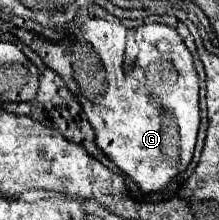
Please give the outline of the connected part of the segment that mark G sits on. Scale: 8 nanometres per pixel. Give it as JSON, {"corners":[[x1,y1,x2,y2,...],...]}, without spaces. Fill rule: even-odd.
{"corners":[[157,22,141,26,141,82,125,82,125,68,123,68,123,74,119,74,119,76,107,76,107,70,101,64,101,58,97,58,93,42,81,42,81,40,75,42,73,40,71,50,67,52,65,40,51,42,47,38,41,38,35,34,25,36,21,40,25,44,33,46,33,50,43,58,43,62,49,68,53,68,57,74,61,74,67,88,75,94,75,98,83,106,83,110,95,130,97,146,143,192,159,192,159,190,167,188,167,184,189,166,189,162,193,158,197,130,199,130,199,78,195,72,193,58,175,28,157,24]]}

